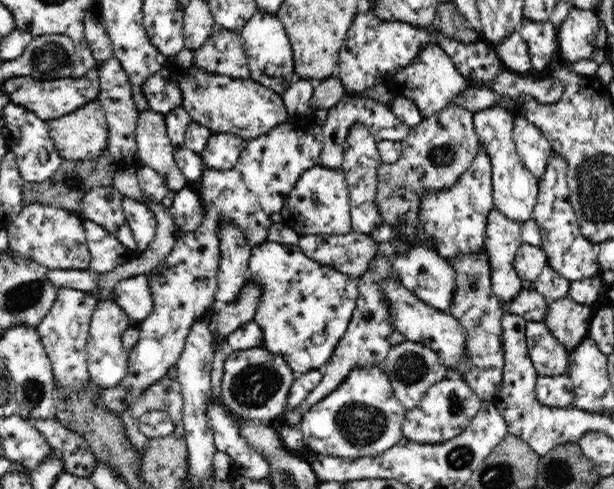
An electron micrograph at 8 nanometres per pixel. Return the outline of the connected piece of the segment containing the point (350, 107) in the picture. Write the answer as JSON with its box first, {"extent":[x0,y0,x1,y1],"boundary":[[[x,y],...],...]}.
{"extent":[320,94,411,170],"boundary":[[[353,94],[350,97],[343,97],[339,103],[335,103],[333,107],[329,109],[326,121],[321,126],[324,146],[320,153],[320,165],[341,170],[345,139],[347,139],[347,135],[349,135],[349,129],[351,129],[353,125],[357,125],[357,123],[364,125],[378,142],[384,140],[400,142],[403,141],[411,131],[411,128],[405,122],[397,118],[393,110],[384,104],[357,94]]]}

